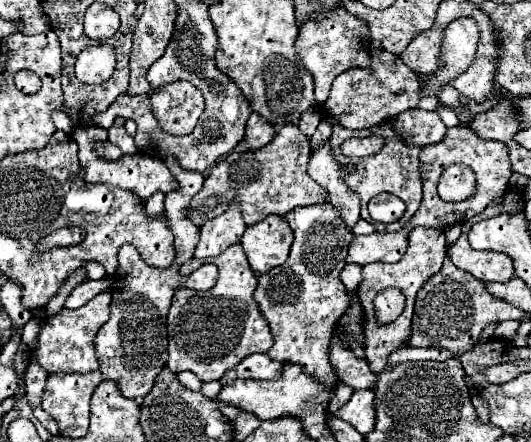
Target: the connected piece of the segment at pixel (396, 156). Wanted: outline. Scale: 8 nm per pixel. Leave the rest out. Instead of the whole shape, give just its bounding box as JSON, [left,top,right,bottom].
[326,116,422,232]

